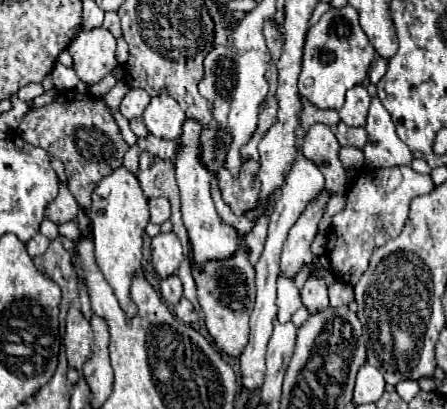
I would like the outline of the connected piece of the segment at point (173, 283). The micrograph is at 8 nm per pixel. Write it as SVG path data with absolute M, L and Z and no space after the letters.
M169 276L165 280L161 280L161 296L165 302L169 304L177 304L183 296L183 284L179 280L179 276Z

